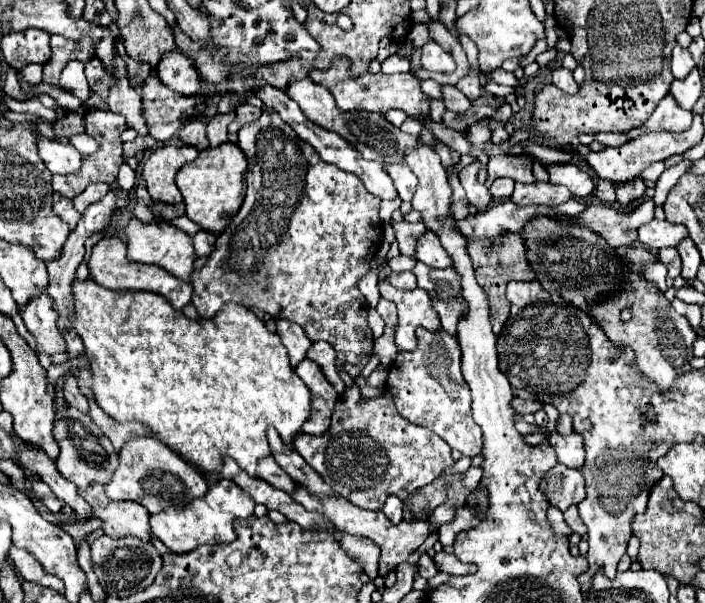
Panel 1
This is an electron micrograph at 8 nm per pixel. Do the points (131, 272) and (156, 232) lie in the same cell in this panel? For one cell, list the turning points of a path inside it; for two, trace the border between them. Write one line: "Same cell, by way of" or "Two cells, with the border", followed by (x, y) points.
Two cells, with the border (125, 238), (127, 257), (132, 262), (162, 267), (177, 279), (182, 279), (184, 282), (192, 284)

